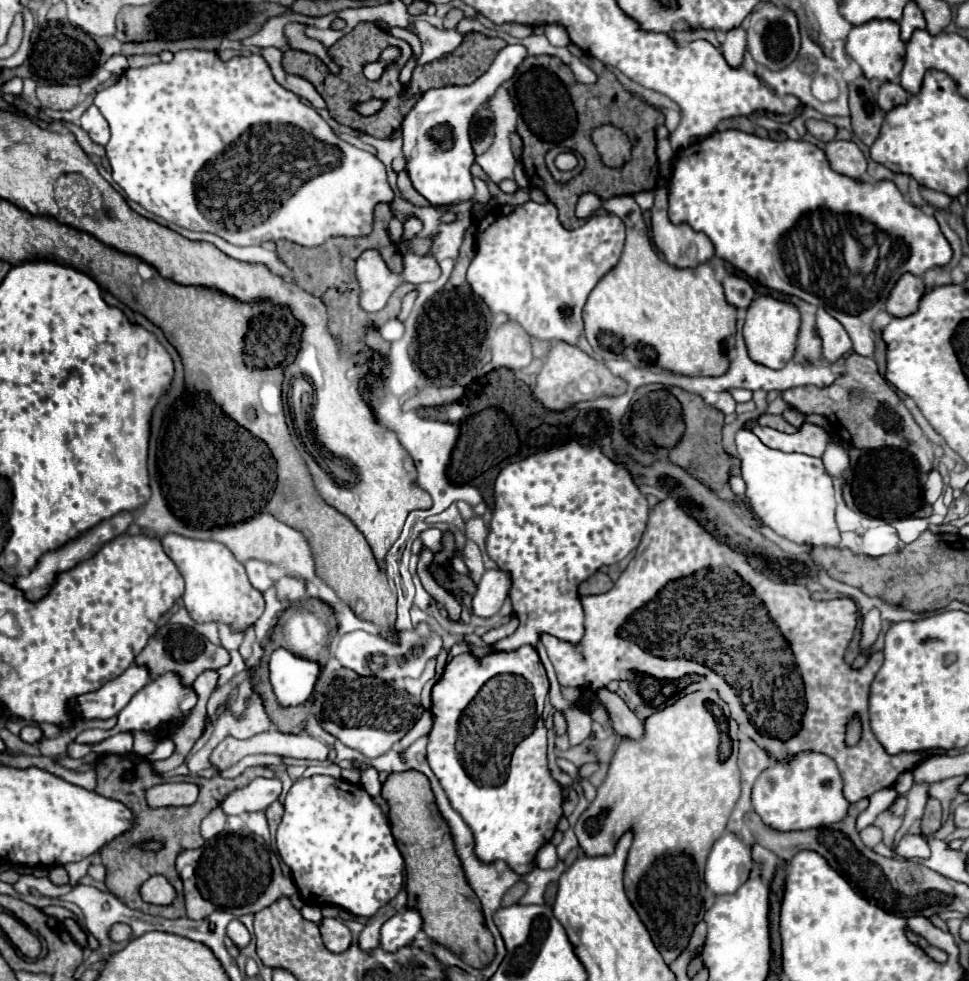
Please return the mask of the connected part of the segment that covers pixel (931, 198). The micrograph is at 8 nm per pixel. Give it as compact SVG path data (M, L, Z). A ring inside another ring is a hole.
M920 187L922 191L922 197L936 209L946 209L948 203L950 203L950 197L944 195L944 193L938 193L938 191L932 191L932 189L926 189L926 187Z

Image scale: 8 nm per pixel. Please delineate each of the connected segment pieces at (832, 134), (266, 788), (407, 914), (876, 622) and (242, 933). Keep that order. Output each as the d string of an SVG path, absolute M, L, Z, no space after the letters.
M808 119L806 121L806 129L808 129L808 133L812 133L816 139L820 139L824 143L834 141L836 139L836 131L838 131L832 123L828 123L828 121L816 121L816 119Z
M256 777L246 787L230 793L220 805L226 815L244 815L266 811L270 803L274 803L280 795L282 787L270 787L270 779Z
M408 907L404 911L398 911L382 925L380 947L384 947L384 951L398 951L400 947L412 943L412 939L420 929L422 929L422 917L416 909Z
M870 609L870 611L864 615L864 625L862 625L862 641L860 641L862 651L868 651L868 649L872 647L872 643L876 641L880 629L882 629L880 611L878 611L878 609Z
M234 919L234 921L230 921L230 923L228 923L226 933L228 933L228 937L230 937L238 947L248 945L248 941L250 941L250 933L246 931L246 927L244 927L238 919Z

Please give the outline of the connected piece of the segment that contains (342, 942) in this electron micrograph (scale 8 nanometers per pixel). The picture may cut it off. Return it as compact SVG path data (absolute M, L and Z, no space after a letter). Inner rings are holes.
M322 919L320 933L322 933L324 945L332 953L340 953L340 951L346 951L350 947L350 941L352 941L350 929L338 919Z

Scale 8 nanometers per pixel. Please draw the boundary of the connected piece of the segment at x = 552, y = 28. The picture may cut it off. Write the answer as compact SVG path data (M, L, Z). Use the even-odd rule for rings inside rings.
M550 23L550 25L546 25L546 27L544 27L544 33L546 33L548 41L550 41L552 45L556 45L556 47L564 47L564 45L568 45L568 43L570 43L568 33L566 33L566 29L564 29L562 25Z

